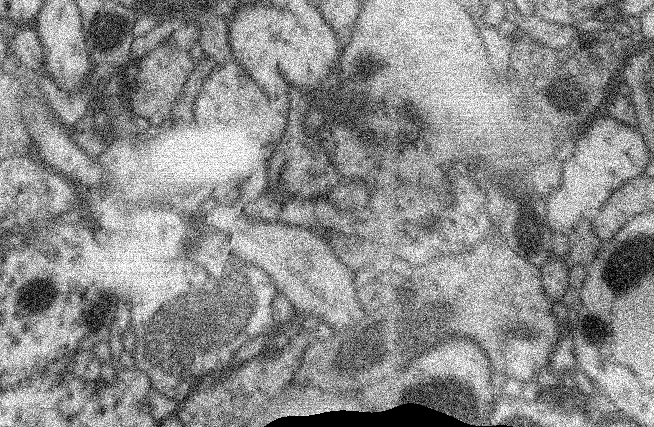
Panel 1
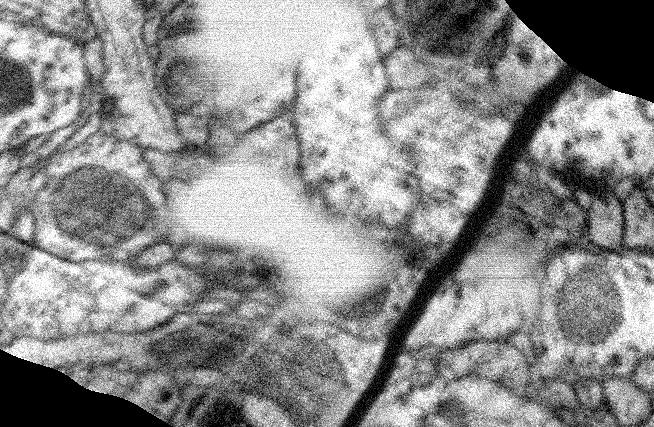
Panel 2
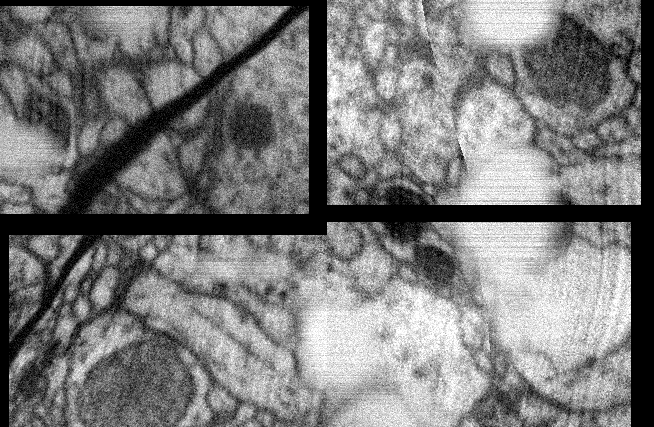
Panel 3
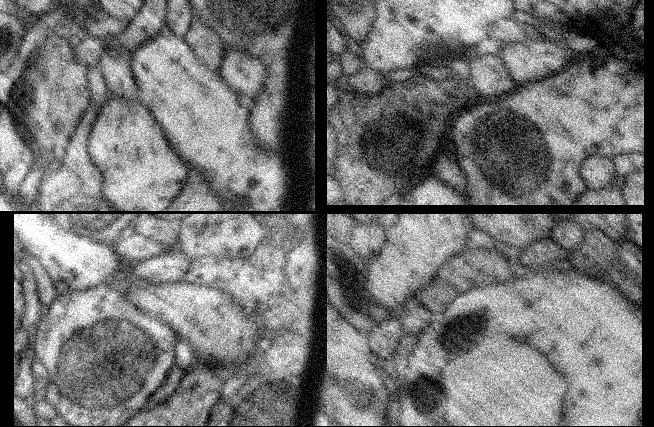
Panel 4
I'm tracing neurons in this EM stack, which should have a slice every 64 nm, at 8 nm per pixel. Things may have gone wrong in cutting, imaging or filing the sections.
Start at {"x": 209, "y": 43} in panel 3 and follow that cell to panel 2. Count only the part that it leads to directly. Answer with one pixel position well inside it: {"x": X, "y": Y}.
{"x": 383, "y": 24}

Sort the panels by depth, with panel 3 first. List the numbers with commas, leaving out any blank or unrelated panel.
3, 1, 4, 2

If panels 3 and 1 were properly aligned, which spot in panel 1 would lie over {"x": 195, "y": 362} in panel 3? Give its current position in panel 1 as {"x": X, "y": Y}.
{"x": 264, "y": 280}

